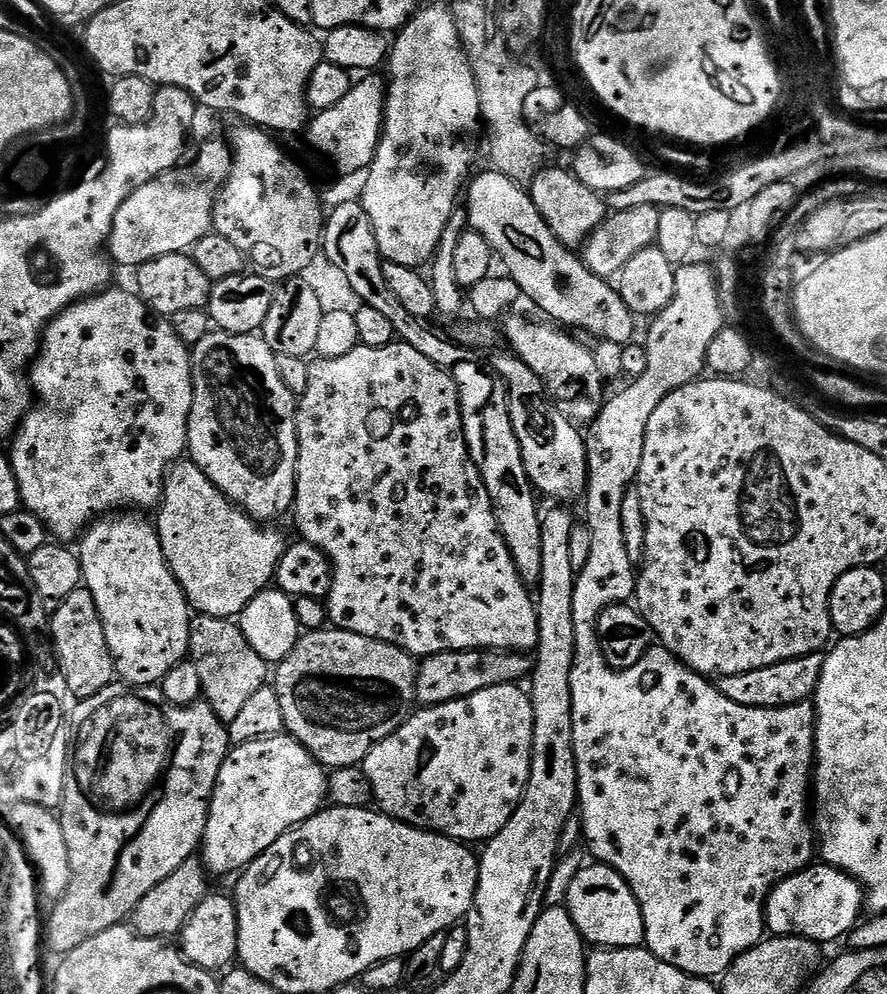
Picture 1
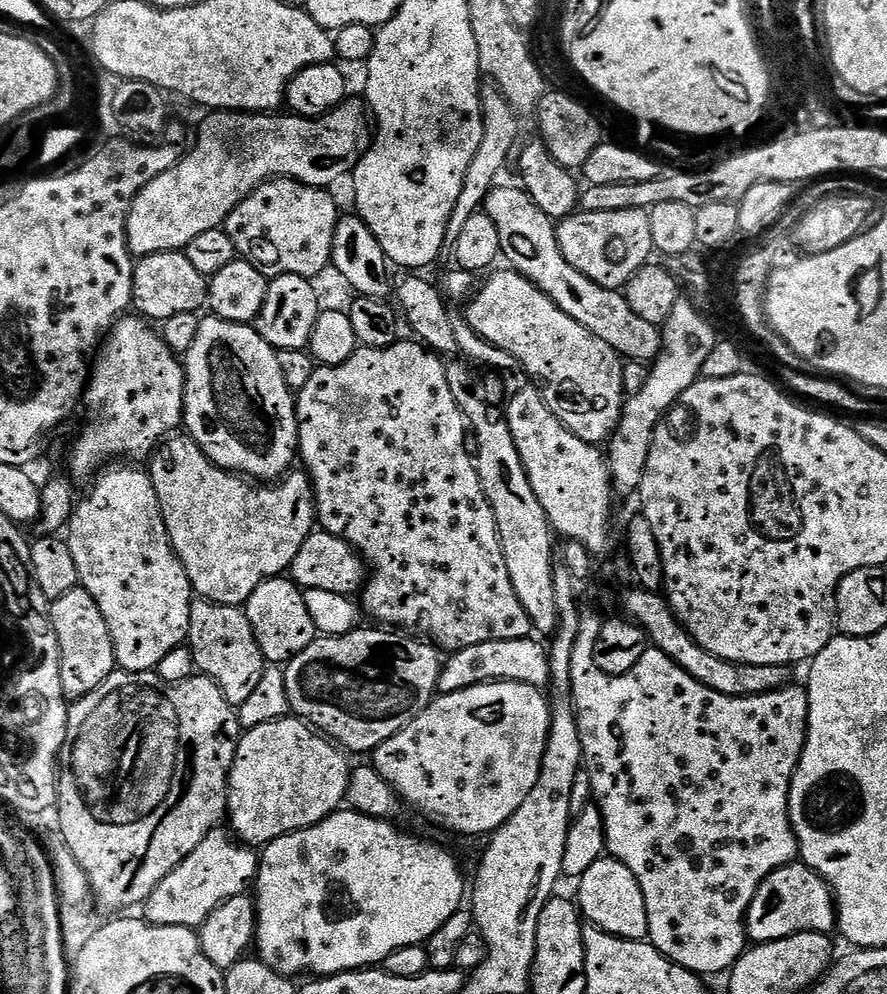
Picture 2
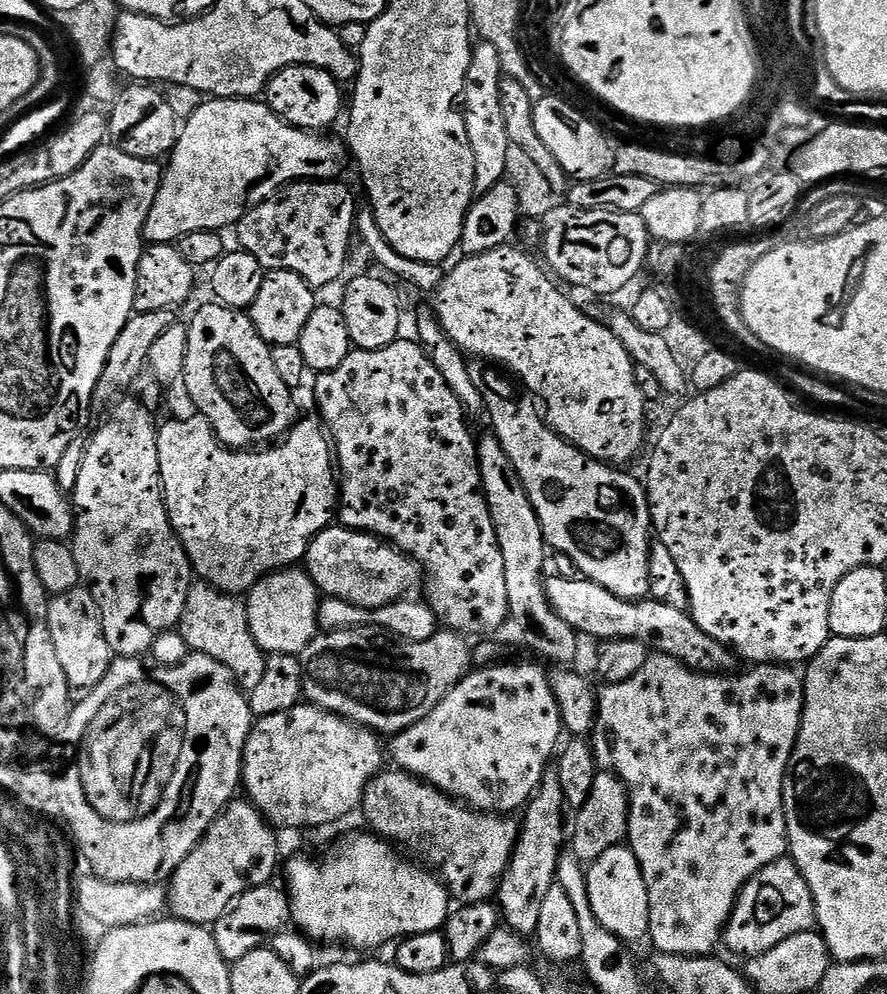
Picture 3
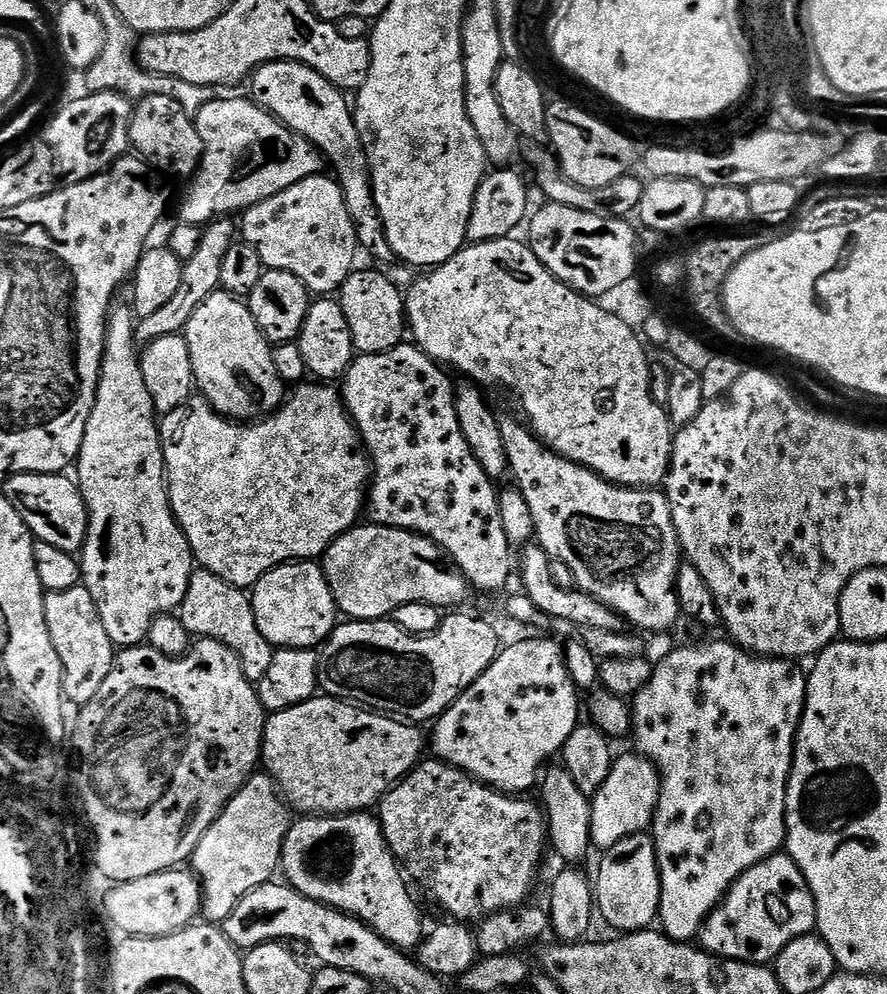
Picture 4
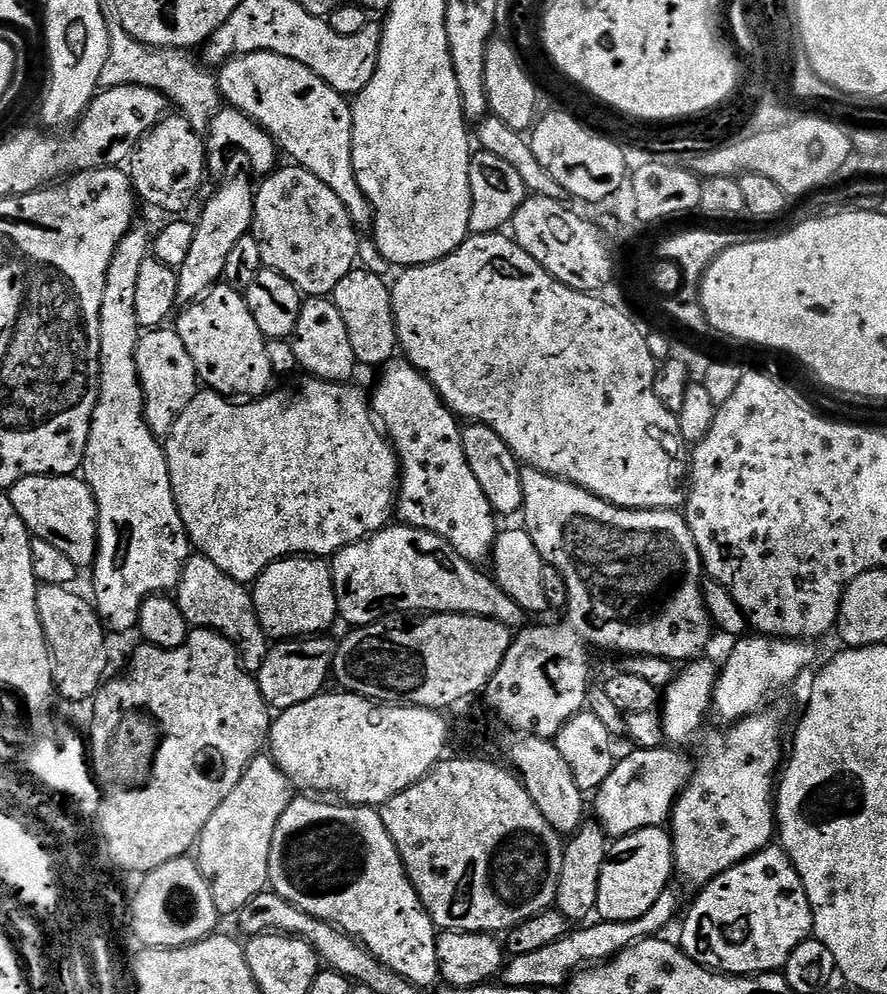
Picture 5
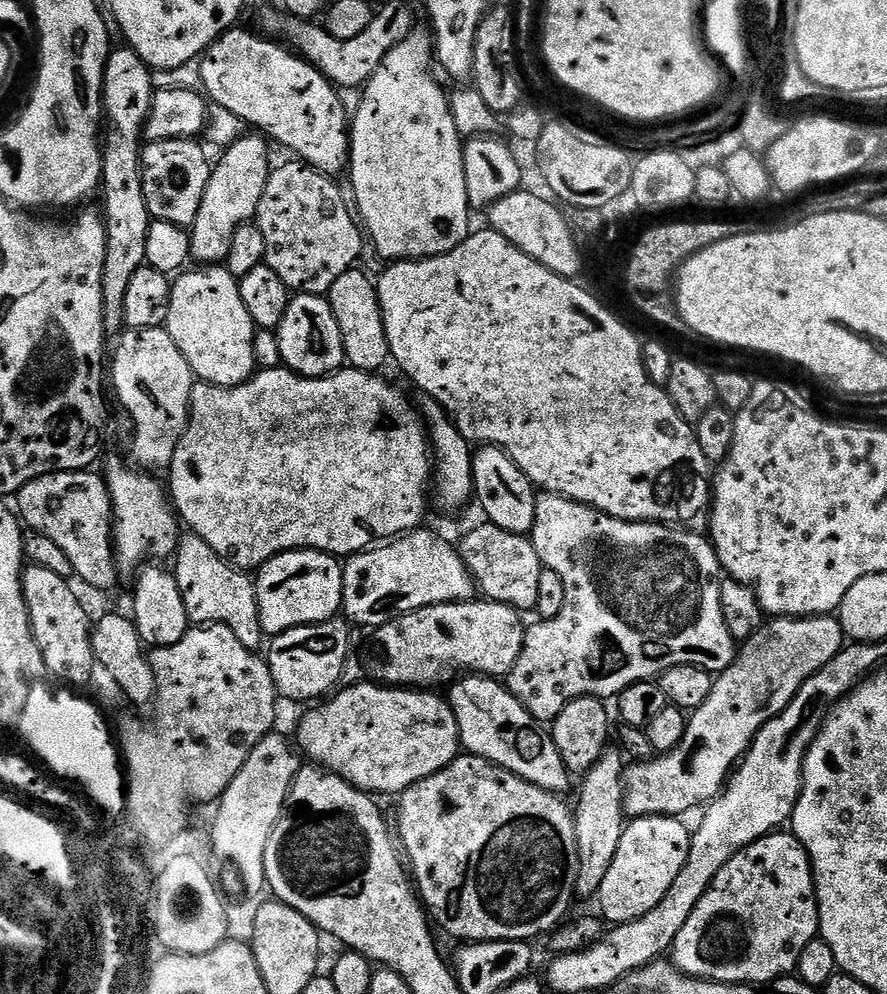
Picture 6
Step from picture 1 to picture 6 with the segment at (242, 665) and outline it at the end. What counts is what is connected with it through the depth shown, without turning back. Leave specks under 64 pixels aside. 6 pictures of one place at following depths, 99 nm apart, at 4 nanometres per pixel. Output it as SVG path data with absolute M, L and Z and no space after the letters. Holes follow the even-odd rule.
M191 534L181 535L174 557L174 575L178 590L182 590L182 602L186 602L189 625L207 626L221 624L234 630L242 646L256 650L266 637L260 625L256 581L247 571L230 566L202 538Z

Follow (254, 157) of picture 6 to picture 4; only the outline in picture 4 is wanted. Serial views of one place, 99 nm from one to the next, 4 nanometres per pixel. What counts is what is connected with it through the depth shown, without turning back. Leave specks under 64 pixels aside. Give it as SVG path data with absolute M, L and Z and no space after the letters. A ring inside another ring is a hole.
M228 218L214 220L201 231L198 250L194 250L194 258L183 261L182 286L178 286L174 298L170 298L170 302L166 302L162 310L150 314L150 318L139 318L136 325L137 345L147 346L158 338L183 333L194 310L198 310L198 306L202 306L202 302L206 302L206 298L210 298L210 294L214 294L220 288L222 258L226 258L226 250L230 250L230 246L234 243L235 236L232 235L237 235L238 232L237 225L231 224L232 222Z

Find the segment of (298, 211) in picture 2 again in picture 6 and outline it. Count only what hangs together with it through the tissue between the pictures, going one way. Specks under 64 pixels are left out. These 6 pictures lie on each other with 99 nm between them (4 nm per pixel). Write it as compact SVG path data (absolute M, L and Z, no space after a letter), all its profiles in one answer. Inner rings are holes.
M303 162L284 164L273 171L266 182L266 190L262 190L262 202L258 202L258 210L254 222L262 230L262 239L266 242L264 263L282 278L282 282L293 293L314 294L322 296L328 293L330 286L342 278L351 268L357 267L356 259L360 256L366 240L362 235L361 225L357 217L352 216L340 193L341 185L325 172L310 168Z

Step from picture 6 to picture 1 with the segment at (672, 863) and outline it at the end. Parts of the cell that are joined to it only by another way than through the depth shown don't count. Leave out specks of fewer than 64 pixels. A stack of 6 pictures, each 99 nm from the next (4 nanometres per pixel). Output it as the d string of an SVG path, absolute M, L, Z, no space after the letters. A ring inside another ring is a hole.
M592 862L581 869L574 882L570 882L566 907L581 938L589 945L596 948L638 948L644 944L644 923L638 898L634 898L628 883L607 864Z

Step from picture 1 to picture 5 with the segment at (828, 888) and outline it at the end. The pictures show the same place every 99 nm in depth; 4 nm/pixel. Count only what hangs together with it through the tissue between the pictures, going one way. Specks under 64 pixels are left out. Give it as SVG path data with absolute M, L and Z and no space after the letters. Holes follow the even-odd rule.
M769 846L762 851L751 856L748 860L736 864L730 870L726 870L718 878L714 878L708 884L699 889L700 897L692 904L692 909L688 912L688 917L684 920L684 929L680 932L678 943L684 949L684 953L694 962L698 962L703 968L710 968L713 972L722 972L730 976L754 976L758 972L779 972L783 969L784 963L794 954L794 946L798 946L802 941L809 939L813 935L812 930L812 907L806 898L806 890L802 886L802 878L796 873L796 867L792 865L792 860L784 853L784 849L779 846Z

